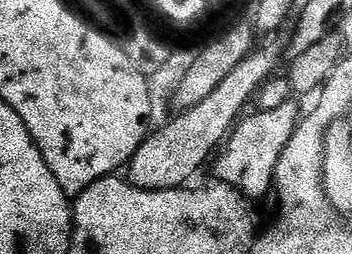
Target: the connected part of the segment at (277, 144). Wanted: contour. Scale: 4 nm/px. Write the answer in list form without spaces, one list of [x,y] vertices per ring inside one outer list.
[[[292,100],[272,110],[248,113],[236,122],[235,129],[227,135],[226,142],[214,159],[214,177],[218,181],[234,186],[252,200],[260,200],[259,198],[265,197],[267,193],[272,193],[277,160],[281,160],[281,152],[285,152],[289,140],[293,140],[293,132],[299,127],[301,109],[299,110],[297,102]]]

